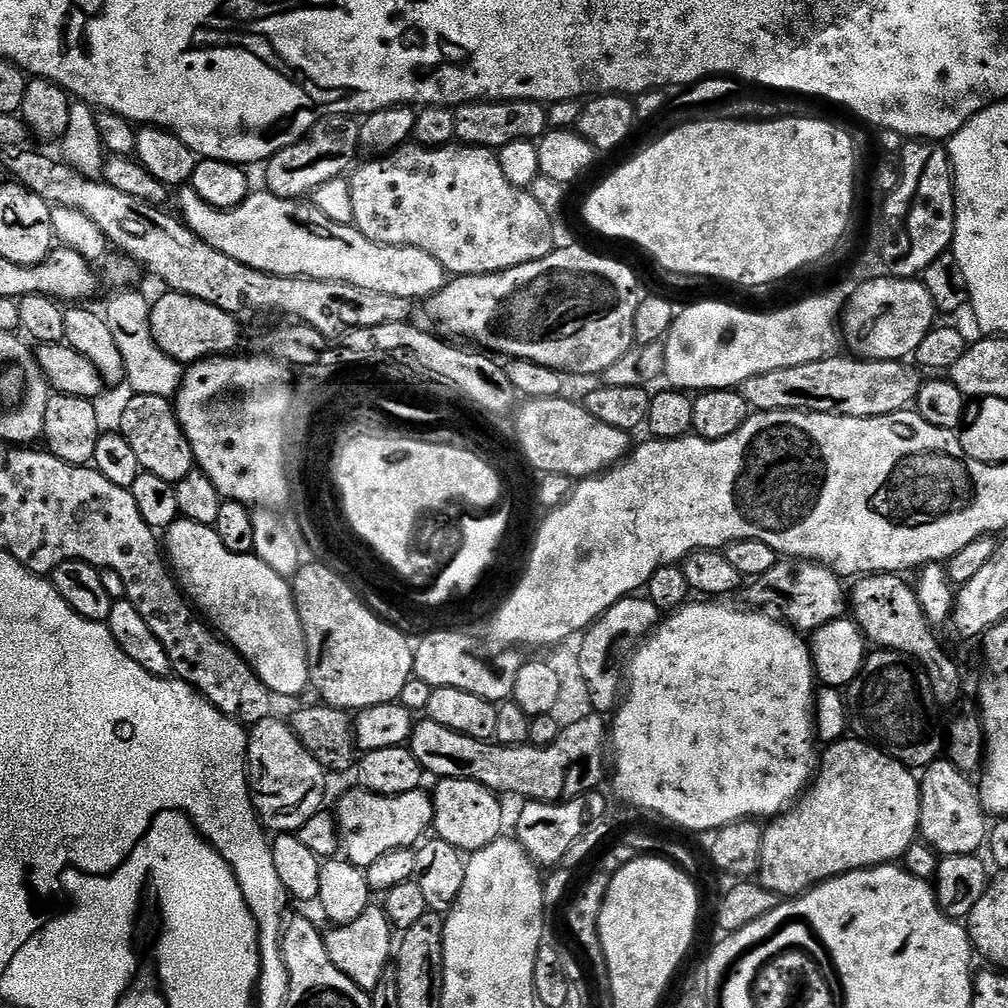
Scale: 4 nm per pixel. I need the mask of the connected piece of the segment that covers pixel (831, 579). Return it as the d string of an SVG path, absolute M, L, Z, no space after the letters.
M785 559L779 571L769 575L763 584L764 596L768 600L774 599L776 592L780 592L780 608L785 612L783 615L787 623L800 630L812 630L831 620L839 620L843 613L840 611L846 608L845 581L837 576L833 568L817 564L814 560Z

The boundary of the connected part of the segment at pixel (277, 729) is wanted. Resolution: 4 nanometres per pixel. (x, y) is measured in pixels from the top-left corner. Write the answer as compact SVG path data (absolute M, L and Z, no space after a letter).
M277 718L259 720L251 725L248 738L248 778L256 814L276 834L292 834L316 812L325 807L324 791L329 777L326 769L302 746L291 727Z

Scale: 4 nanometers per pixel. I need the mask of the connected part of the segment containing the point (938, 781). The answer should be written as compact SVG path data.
M941 758L933 762L930 767L923 769L920 781L920 830L919 835L925 844L941 857L946 856L974 856L985 847L990 831L990 817L984 811L980 801L980 789L974 783L973 777L967 772L960 771L952 761Z

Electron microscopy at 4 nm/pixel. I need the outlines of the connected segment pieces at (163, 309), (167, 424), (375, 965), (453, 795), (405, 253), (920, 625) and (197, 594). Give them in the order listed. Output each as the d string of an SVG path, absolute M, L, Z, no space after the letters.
M171 290L163 293L157 300L151 301L150 330L154 334L154 342L170 358L174 358L181 366L195 364L210 356L222 356L237 351L240 344L240 324L235 315L226 310L218 310L218 306L210 306L210 302L202 302L202 298L187 296Z
M137 396L124 408L118 431L130 442L143 471L158 474L166 482L176 485L196 468L196 459L190 442L176 417L173 401L167 396Z
M369 906L365 912L358 914L358 918L354 918L354 922L338 924L329 929L329 932L323 933L323 937L330 962L358 987L365 990L378 987L380 979L389 971L394 956L394 929L383 907Z
M444 778L439 781L436 792L431 793L432 805L434 806L434 832L437 837L450 846L454 846L458 851L471 854L490 846L490 842L501 839L504 828L504 808L500 805L501 797L492 789L482 786L473 780L459 780L458 778Z
M190 186L181 187L175 196L179 219L206 246L214 246L218 254L226 254L226 258L266 274L346 282L362 286L362 290L378 290L378 294L394 294L413 302L427 301L446 283L443 266L438 258L430 258L426 250L374 242L352 224L330 222L322 210L303 199L287 200L261 190L253 191L233 208L215 208L202 202Z
M878 572L859 577L853 583L856 585L853 588L851 585L850 588L851 619L864 631L864 638L869 645L889 652L905 652L914 657L928 672L941 701L956 700L960 696L960 687L964 684L960 668L944 653L944 648L936 637L937 629L918 602L915 587L904 580L907 579L895 572Z
M181 518L166 529L166 536L166 560L185 597L203 613L207 623L243 656L244 661L252 665L257 678L277 697L296 696L304 687L307 689L310 684L308 644L304 640L291 583L270 570L270 566L266 566L266 562L254 554L239 556L226 550L215 527Z

